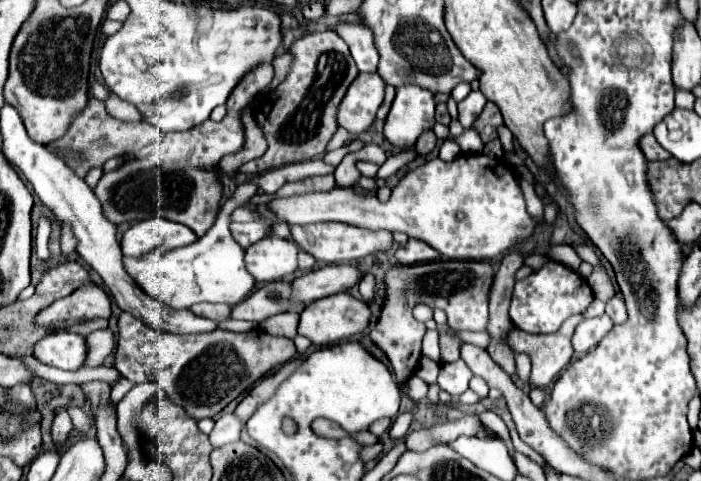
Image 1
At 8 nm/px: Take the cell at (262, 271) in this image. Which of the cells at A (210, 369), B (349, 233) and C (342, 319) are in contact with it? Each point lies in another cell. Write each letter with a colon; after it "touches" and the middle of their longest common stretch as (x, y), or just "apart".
A: apart
B: touches (296, 243)
C: apart

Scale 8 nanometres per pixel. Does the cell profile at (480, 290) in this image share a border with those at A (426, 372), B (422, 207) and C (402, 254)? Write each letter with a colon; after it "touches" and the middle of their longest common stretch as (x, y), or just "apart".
A: touches (417, 364)
B: touches (464, 259)
C: touches (416, 263)

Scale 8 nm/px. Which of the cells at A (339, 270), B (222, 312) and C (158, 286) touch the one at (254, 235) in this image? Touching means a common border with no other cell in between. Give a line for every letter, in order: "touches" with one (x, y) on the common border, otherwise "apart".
A: apart
B: apart
C: touches (233, 237)

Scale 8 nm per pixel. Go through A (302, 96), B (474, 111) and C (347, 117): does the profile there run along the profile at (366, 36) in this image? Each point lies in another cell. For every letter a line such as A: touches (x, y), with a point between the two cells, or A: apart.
A: touches (348, 48)
B: apart
C: touches (367, 72)

